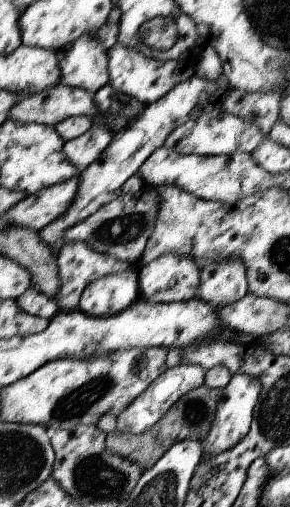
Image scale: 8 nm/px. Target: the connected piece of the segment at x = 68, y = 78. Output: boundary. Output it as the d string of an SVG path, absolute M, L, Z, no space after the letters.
M83 35L74 43L65 45L57 54L62 74L61 83L82 88L94 95L103 85L109 84L107 48L96 40L95 36Z

